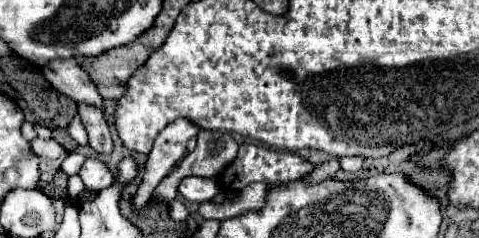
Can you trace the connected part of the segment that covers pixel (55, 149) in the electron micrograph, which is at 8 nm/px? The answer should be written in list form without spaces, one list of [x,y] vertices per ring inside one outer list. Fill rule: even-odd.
[[[36,138],[30,142],[32,144],[32,150],[36,156],[42,156],[42,158],[50,158],[50,160],[56,160],[60,158],[62,154],[68,154],[68,150],[64,150],[56,140],[42,140],[42,138]]]

